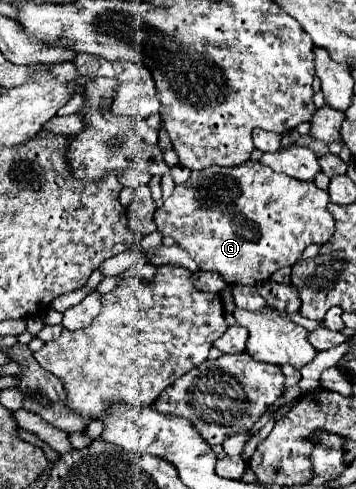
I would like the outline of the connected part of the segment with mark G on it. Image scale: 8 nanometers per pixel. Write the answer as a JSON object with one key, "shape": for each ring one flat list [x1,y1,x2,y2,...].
{"shape":[[245,162,235,168,211,166,193,172,191,178,175,186,173,194,155,210,157,232,175,238,175,242,189,252,201,270,213,270,223,276,227,284,257,286,271,278,277,268,293,266,303,250,311,244,325,244,335,230,333,216,327,212,329,194,319,190,315,182,299,182,285,174,273,172,261,162]]}

